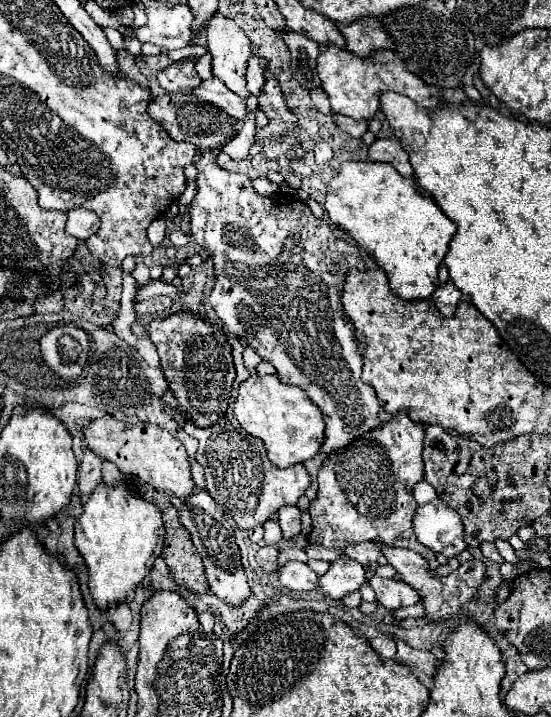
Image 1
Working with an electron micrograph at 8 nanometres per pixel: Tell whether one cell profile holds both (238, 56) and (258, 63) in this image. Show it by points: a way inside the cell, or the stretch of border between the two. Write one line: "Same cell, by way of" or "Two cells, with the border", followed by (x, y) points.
Two cells, with the border (251, 55), (246, 72), (247, 87), (248, 90), (251, 92), (251, 95)

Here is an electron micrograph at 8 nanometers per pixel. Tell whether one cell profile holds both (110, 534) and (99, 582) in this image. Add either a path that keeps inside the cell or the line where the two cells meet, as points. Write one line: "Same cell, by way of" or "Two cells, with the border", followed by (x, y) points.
Same cell, by way of (114, 558)

